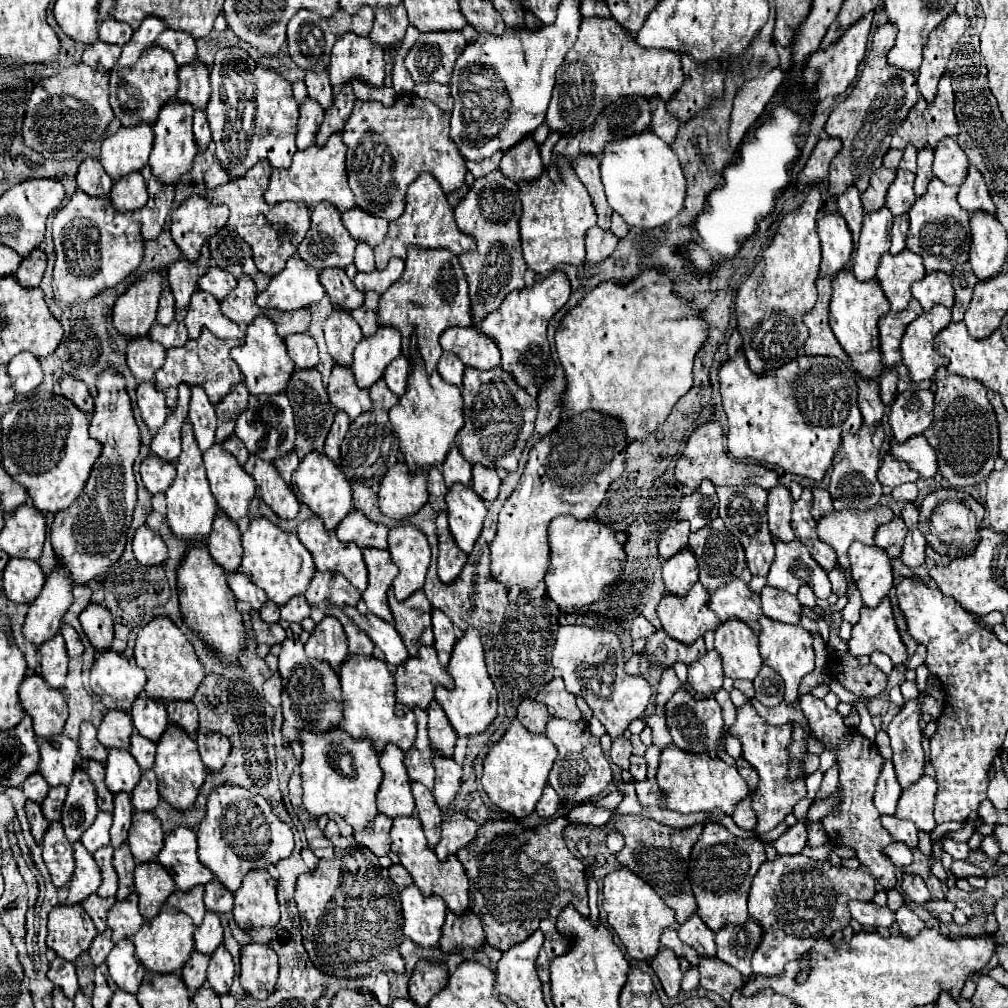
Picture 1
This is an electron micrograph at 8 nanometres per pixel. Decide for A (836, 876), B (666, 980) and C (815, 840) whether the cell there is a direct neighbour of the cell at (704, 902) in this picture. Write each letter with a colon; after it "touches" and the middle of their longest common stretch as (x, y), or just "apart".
A: touches (750, 887)
B: apart
C: apart

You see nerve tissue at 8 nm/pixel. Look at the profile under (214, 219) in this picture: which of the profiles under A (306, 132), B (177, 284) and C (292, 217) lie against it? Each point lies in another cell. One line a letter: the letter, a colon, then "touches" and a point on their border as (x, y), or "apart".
A: apart
B: touches (197, 258)
C: touches (221, 204)

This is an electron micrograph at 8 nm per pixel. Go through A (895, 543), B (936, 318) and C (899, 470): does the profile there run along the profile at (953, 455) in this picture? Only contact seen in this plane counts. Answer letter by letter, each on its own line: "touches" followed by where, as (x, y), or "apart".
A: apart
B: touches (937, 370)
C: apart

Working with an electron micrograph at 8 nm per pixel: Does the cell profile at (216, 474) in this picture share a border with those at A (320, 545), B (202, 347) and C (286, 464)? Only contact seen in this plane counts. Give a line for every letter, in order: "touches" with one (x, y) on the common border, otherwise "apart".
A: apart
B: apart
C: apart

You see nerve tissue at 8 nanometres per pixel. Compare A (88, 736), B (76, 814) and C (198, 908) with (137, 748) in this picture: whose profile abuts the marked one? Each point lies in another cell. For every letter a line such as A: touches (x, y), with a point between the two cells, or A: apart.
A: apart
B: apart
C: apart

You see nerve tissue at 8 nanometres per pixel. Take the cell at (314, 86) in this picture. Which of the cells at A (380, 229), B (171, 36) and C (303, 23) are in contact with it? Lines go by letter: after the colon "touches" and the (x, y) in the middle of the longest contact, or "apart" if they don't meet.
A: apart
B: apart
C: touches (316, 71)

